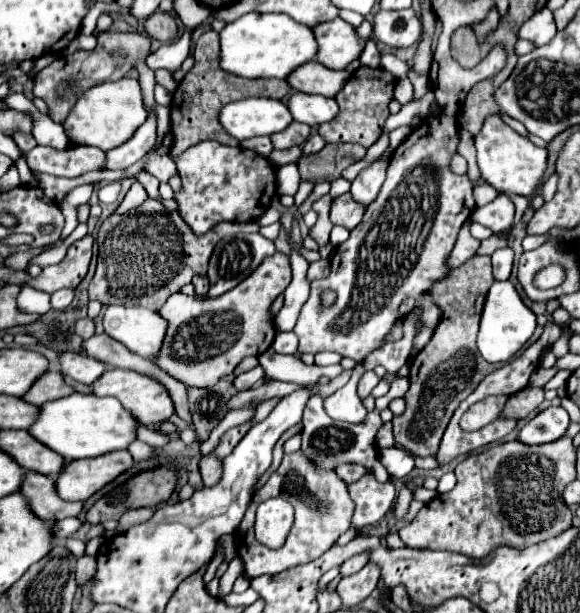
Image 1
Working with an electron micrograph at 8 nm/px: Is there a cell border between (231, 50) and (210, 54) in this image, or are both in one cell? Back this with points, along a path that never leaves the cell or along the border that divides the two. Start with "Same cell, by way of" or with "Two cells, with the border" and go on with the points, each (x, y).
Two cells, with the border (219, 34), (221, 50), (221, 69), (227, 70), (232, 74), (237, 74), (238, 76), (242, 76), (242, 78), (273, 78), (287, 80)

